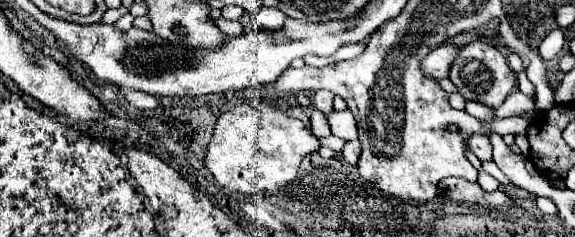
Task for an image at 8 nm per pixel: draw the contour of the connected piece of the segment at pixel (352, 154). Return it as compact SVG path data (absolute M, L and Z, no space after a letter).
M358 140L346 142L346 144L344 144L344 148L342 148L342 154L344 154L346 162L350 162L352 166L356 166L358 156L360 156L360 142L358 142Z

